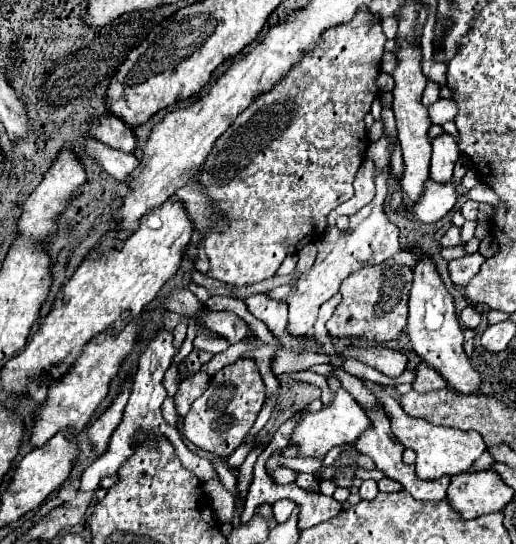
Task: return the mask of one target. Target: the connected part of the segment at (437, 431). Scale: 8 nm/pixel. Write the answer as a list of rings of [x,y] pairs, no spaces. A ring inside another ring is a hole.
[[[364,379],[364,383],[376,393],[378,401],[384,405],[384,409],[390,413],[392,417],[392,431],[396,435],[396,439],[406,447],[406,449],[414,449],[416,451],[416,475],[420,479],[428,479],[434,481],[442,475],[458,475],[468,471],[476,459],[480,459],[480,455],[486,451],[484,439],[478,431],[460,431],[460,429],[452,429],[452,427],[442,427],[442,425],[434,425],[426,419],[416,419],[410,417],[402,411],[402,407],[396,403],[396,399],[392,399],[388,393],[384,393],[376,383],[370,383]]]

